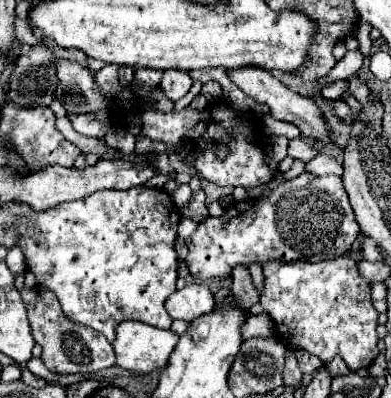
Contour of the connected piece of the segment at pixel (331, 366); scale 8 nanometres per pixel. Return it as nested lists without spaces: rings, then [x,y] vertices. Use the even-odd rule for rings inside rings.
[[[336,356],[333,361],[325,364],[325,367],[327,367],[327,370],[329,371],[329,374],[332,378],[351,372],[340,356]]]

